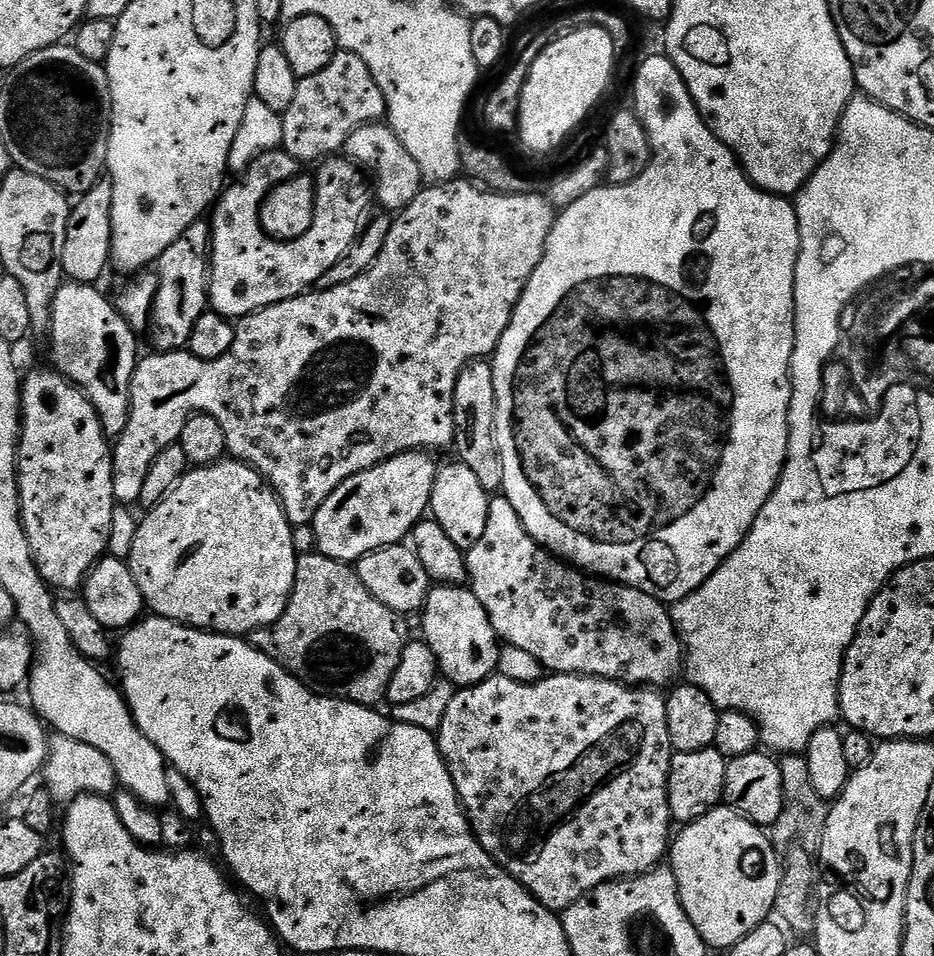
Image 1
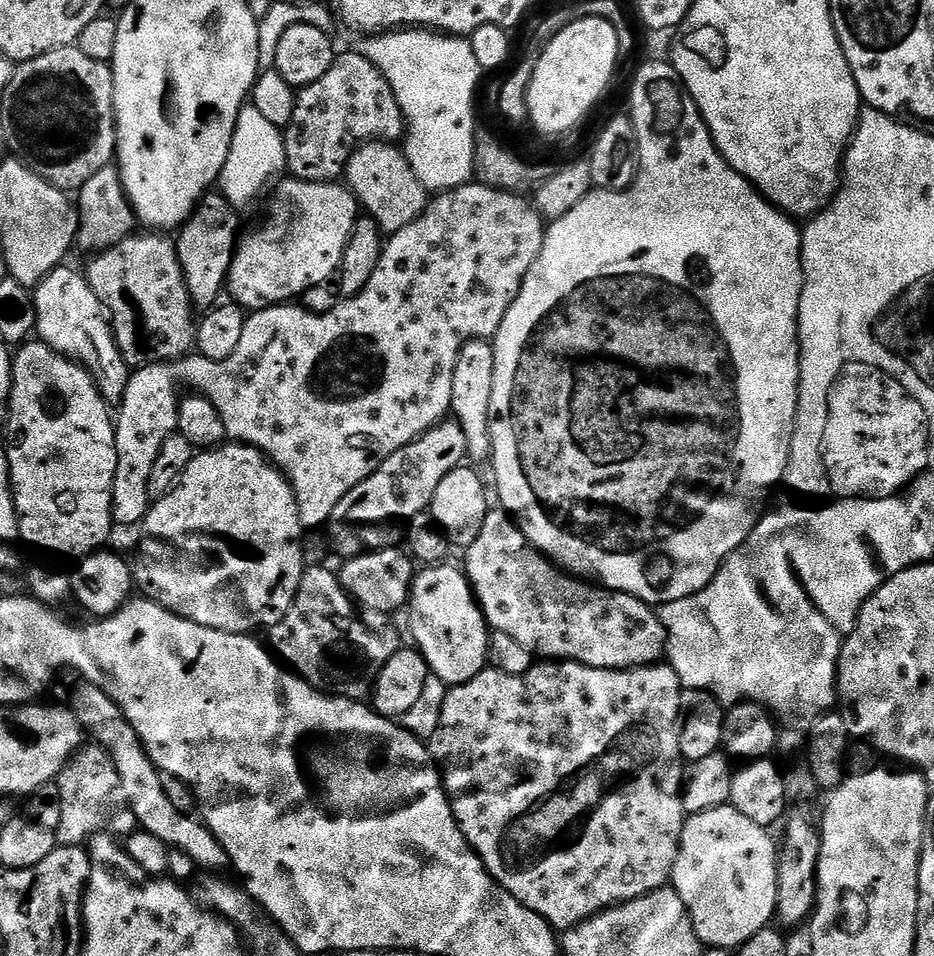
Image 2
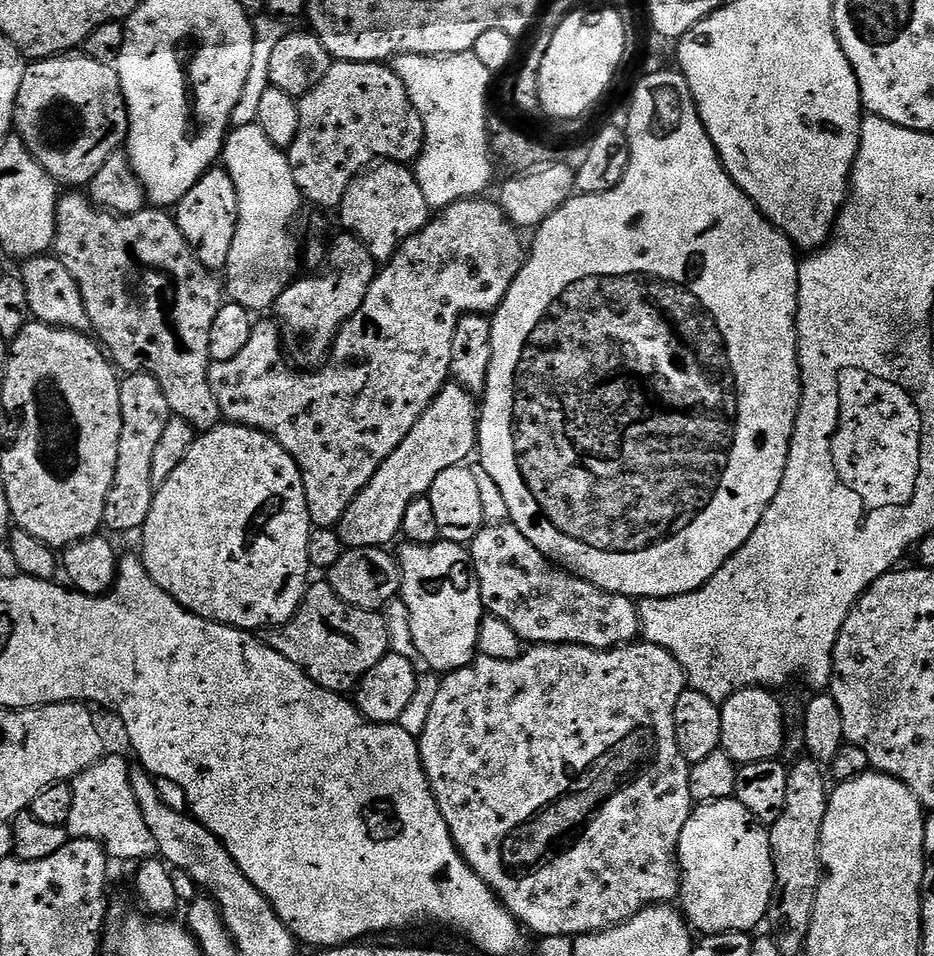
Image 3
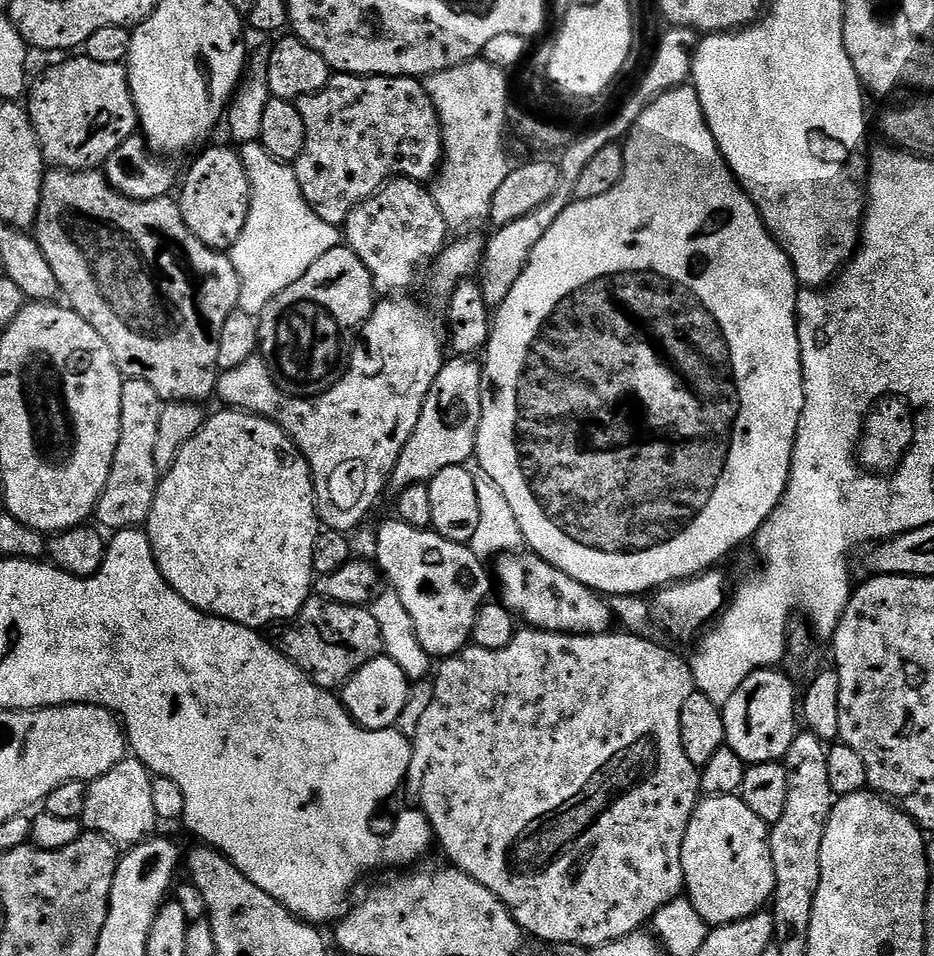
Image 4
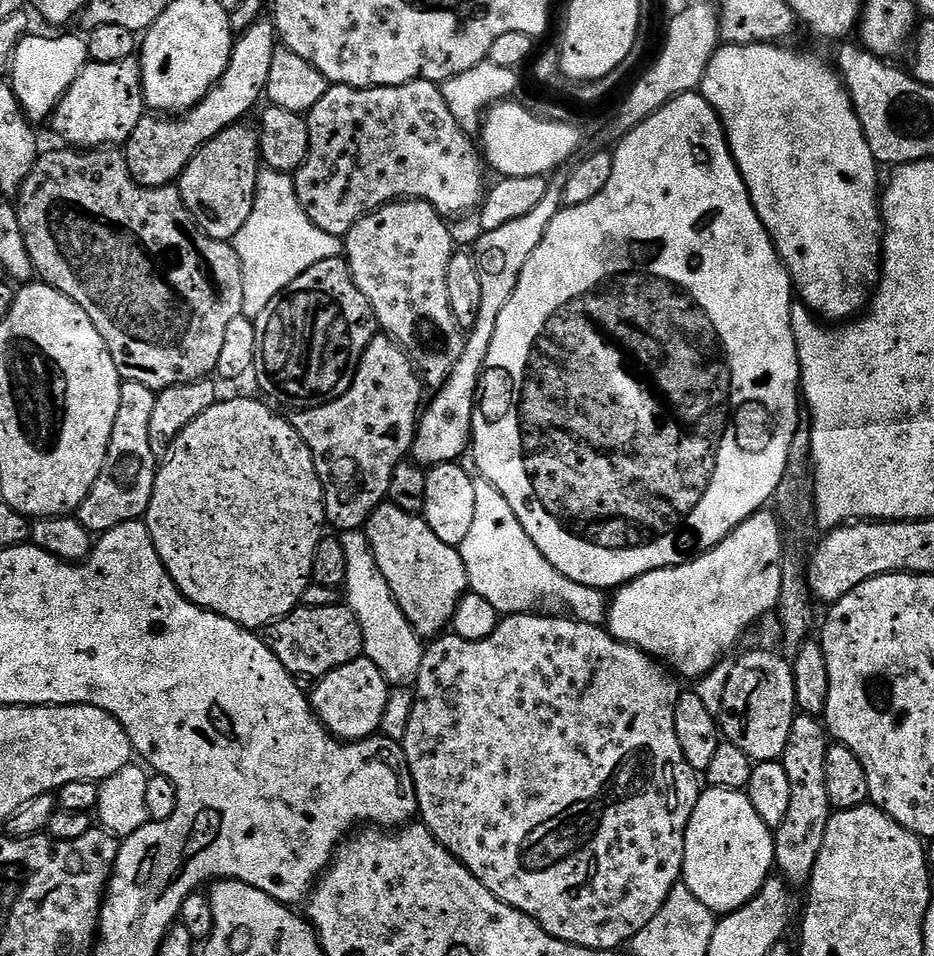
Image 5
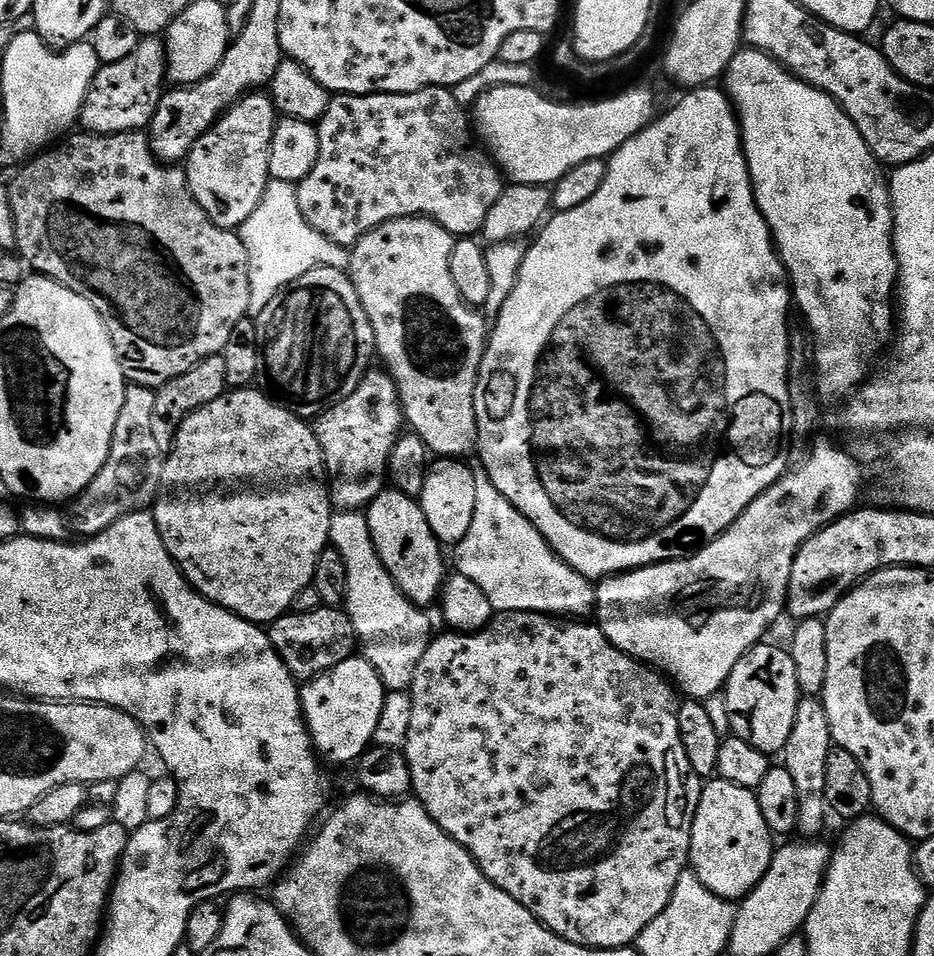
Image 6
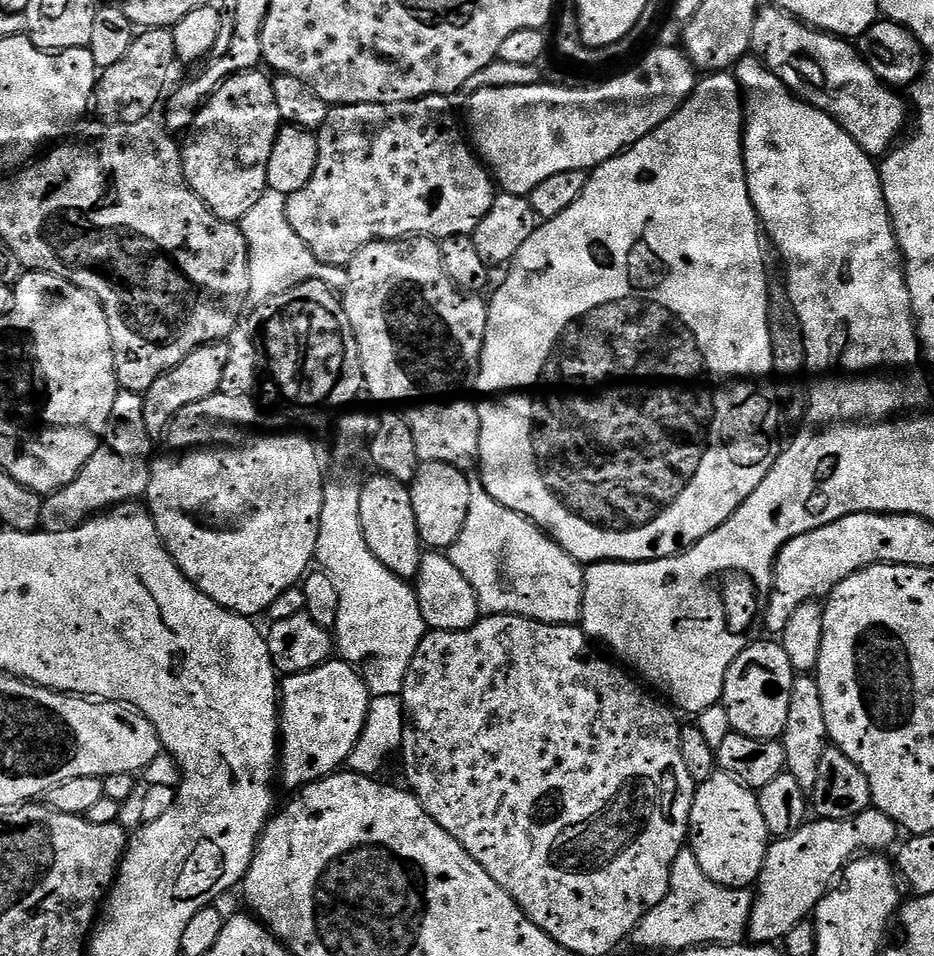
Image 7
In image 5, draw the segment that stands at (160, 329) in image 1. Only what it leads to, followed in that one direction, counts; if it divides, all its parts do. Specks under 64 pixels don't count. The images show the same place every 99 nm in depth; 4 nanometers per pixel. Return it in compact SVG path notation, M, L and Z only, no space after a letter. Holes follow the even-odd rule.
M241 122L222 130L218 138L210 138L194 154L194 158L186 166L178 181L180 197L186 206L188 213L196 220L196 225L204 231L207 236L215 240L235 241L238 230L246 226L246 218L250 218L250 210L254 206L256 197L256 183L262 171L260 158L260 134L255 127L252 128L248 122Z

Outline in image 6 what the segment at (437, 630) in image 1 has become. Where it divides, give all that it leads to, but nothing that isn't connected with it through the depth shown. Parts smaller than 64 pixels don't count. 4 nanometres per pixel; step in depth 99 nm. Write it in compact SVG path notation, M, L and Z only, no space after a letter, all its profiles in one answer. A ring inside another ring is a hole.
M385 490L372 499L366 515L378 558L382 566L386 566L400 593L411 604L435 605L446 579L444 556L440 553L440 541L430 530L430 522L426 522L426 514L422 514L419 499L395 490Z

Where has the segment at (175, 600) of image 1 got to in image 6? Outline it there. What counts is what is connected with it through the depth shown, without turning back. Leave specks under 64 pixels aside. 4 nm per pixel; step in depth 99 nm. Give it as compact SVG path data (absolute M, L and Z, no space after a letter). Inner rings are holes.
M229 390L214 402L210 402L210 406L202 406L202 410L190 414L190 418L182 422L172 451L167 453L163 460L164 468L159 469L160 483L154 501L154 515L158 534L162 534L162 542L170 558L180 567L181 574L192 585L193 590L207 598L211 604L225 608L235 616L249 620L251 624L270 626L291 609L294 597L311 585L314 566L318 566L318 558L330 544L328 535L334 509L326 487L324 459L320 457L320 447L313 425L290 410L278 406L259 390Z

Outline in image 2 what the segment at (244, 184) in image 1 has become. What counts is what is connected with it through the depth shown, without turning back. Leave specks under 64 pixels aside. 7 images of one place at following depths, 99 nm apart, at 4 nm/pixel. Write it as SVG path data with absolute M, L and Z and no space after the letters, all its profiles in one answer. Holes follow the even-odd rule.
M287 179L275 185L276 201L268 212L268 228L245 231L232 256L226 292L245 310L287 304L311 288L327 285L328 279L339 273L348 237L358 219L356 195L343 183L311 184Z

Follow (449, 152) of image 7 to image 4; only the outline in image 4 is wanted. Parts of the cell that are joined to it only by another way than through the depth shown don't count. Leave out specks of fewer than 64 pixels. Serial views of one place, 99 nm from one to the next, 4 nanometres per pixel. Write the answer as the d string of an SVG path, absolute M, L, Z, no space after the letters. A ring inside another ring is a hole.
M345 72L332 74L322 90L301 98L298 107L302 122L306 122L306 146L302 146L302 154L294 161L296 177L310 210L314 210L322 222L343 226L350 210L373 196L389 180L403 178L428 182L440 170L444 159L440 119L419 79L411 76L351 76Z

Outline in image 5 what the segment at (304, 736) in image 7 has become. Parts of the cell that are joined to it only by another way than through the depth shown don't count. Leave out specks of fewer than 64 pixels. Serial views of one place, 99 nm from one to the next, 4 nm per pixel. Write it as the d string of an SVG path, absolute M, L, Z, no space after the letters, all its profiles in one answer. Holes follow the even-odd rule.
M361 658L346 662L346 666L338 666L338 670L319 677L315 684L316 689L310 692L312 711L336 739L366 740L381 731L390 685L373 660Z

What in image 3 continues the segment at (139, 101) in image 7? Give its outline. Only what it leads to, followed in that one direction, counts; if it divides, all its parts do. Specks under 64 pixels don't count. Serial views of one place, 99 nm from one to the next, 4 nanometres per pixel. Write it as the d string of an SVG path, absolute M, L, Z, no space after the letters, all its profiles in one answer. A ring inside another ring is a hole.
M83 54L47 56L44 60L29 63L22 78L22 90L18 90L14 132L24 141L38 163L52 175L57 185L91 184L94 174L102 170L106 158L121 151L128 139L128 107L115 67L106 62L94 62L94 58Z

